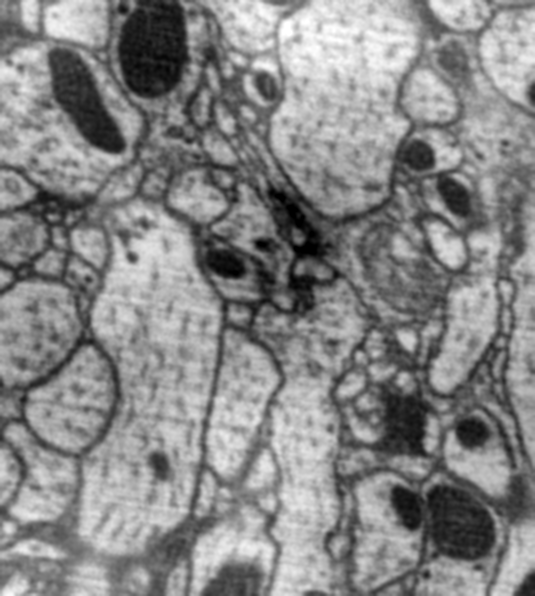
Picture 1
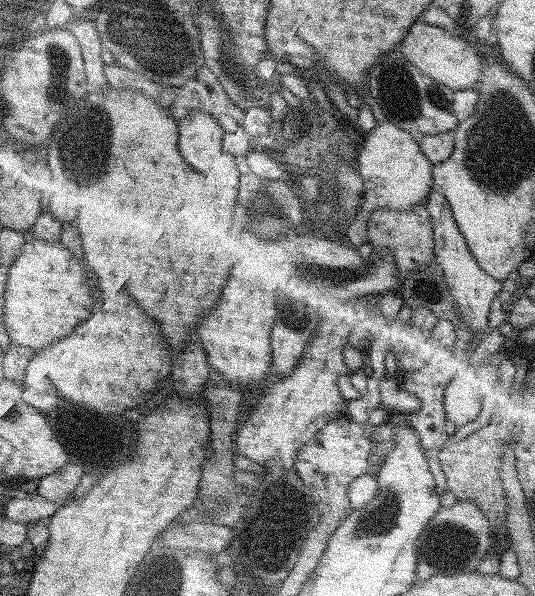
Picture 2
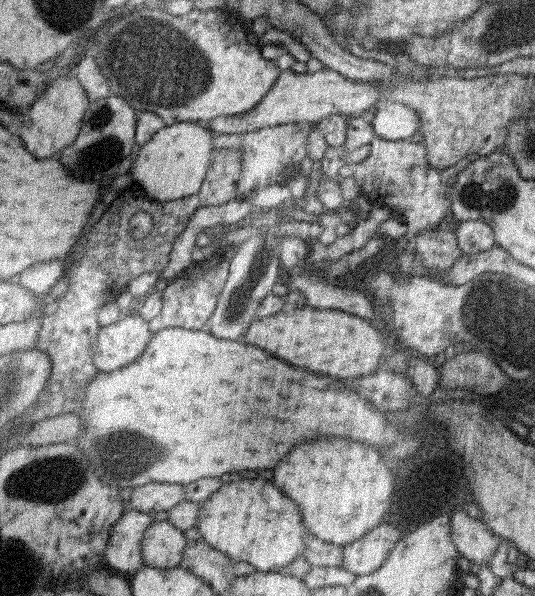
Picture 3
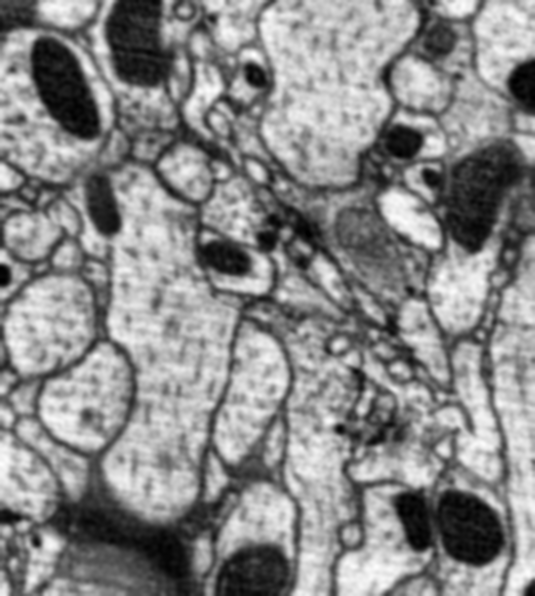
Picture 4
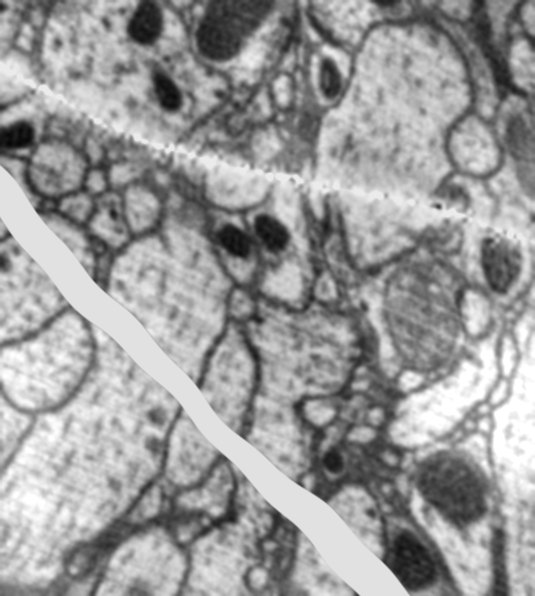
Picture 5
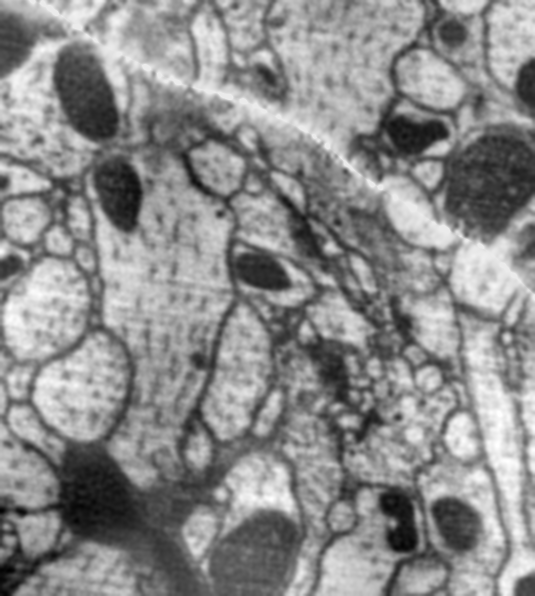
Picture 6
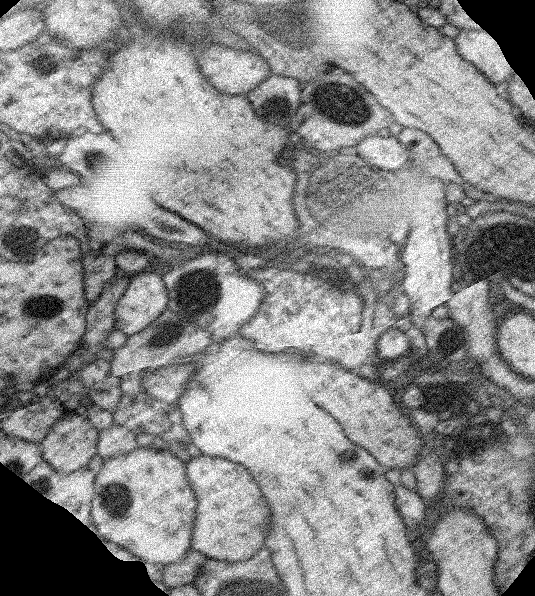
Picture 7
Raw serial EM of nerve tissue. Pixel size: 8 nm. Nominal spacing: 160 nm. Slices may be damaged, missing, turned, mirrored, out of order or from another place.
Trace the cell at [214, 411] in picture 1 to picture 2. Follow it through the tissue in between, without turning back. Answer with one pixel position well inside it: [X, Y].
[237, 335]

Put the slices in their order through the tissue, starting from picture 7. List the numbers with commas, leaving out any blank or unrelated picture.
7, 5, 1, 4, 6, 3, 2

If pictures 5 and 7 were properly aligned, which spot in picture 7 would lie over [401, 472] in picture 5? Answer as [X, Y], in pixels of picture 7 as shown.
[500, 284]

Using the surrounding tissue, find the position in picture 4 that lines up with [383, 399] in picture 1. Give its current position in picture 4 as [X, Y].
[398, 406]

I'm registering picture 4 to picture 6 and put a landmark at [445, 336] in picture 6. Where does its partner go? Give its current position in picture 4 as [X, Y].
[423, 324]

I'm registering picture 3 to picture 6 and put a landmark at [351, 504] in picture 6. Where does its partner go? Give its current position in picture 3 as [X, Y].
[471, 228]

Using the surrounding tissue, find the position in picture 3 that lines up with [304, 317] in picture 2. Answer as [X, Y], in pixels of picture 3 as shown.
[297, 284]

